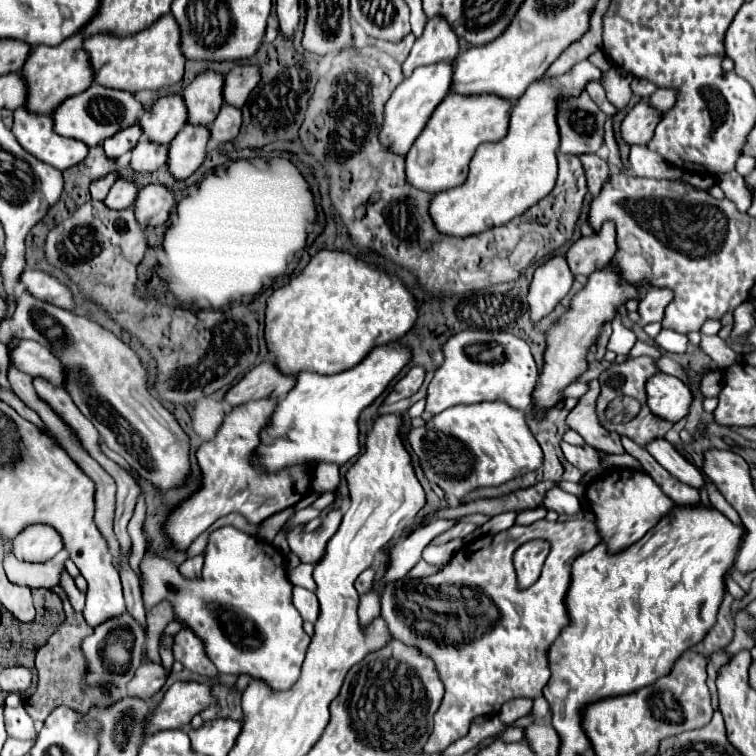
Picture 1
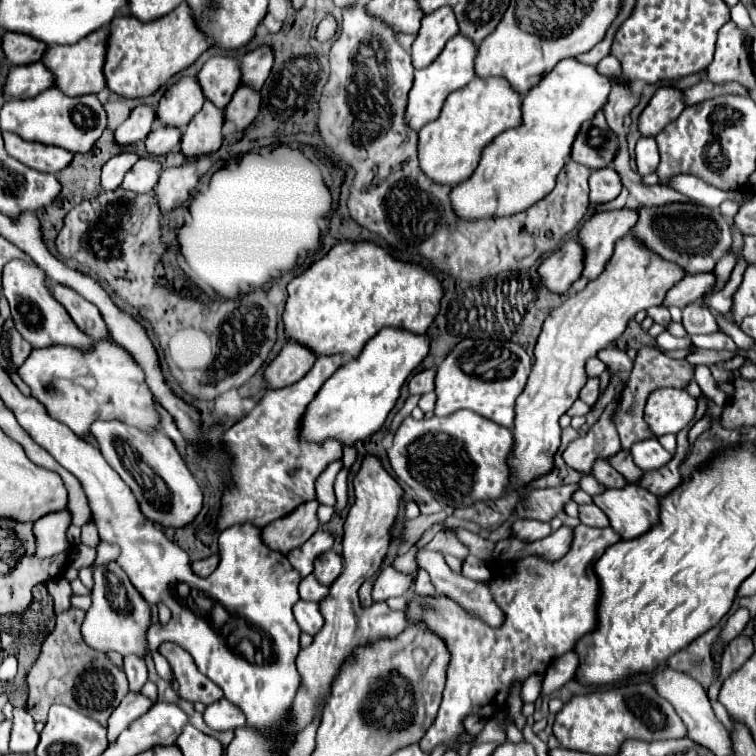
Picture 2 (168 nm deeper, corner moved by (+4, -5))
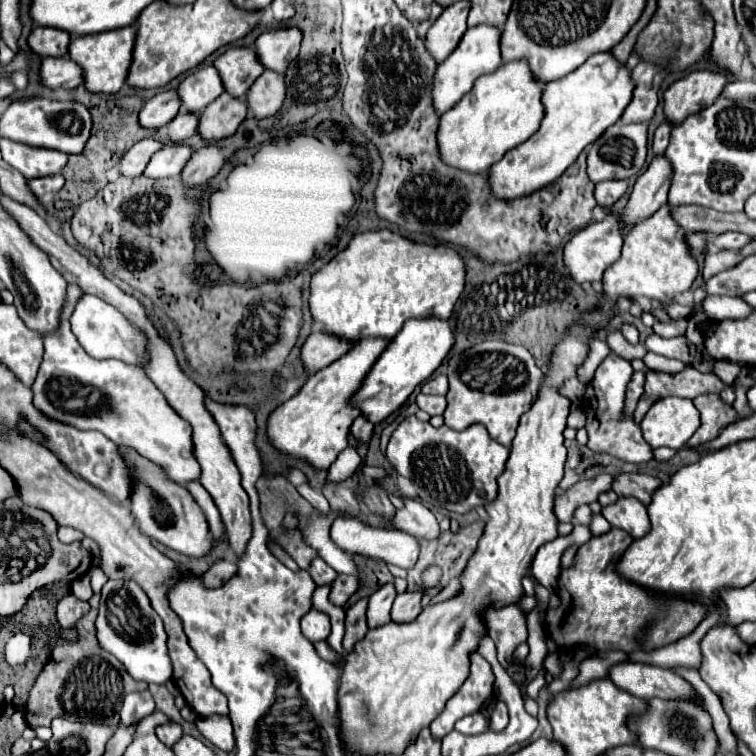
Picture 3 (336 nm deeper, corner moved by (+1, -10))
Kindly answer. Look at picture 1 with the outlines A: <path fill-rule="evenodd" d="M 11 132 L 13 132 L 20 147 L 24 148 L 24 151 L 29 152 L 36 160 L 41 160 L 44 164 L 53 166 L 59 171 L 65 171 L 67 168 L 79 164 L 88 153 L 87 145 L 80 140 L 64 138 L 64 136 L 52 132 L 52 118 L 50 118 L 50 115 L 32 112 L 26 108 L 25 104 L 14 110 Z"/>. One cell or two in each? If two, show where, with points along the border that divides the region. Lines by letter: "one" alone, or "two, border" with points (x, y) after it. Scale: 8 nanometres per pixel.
A: one

